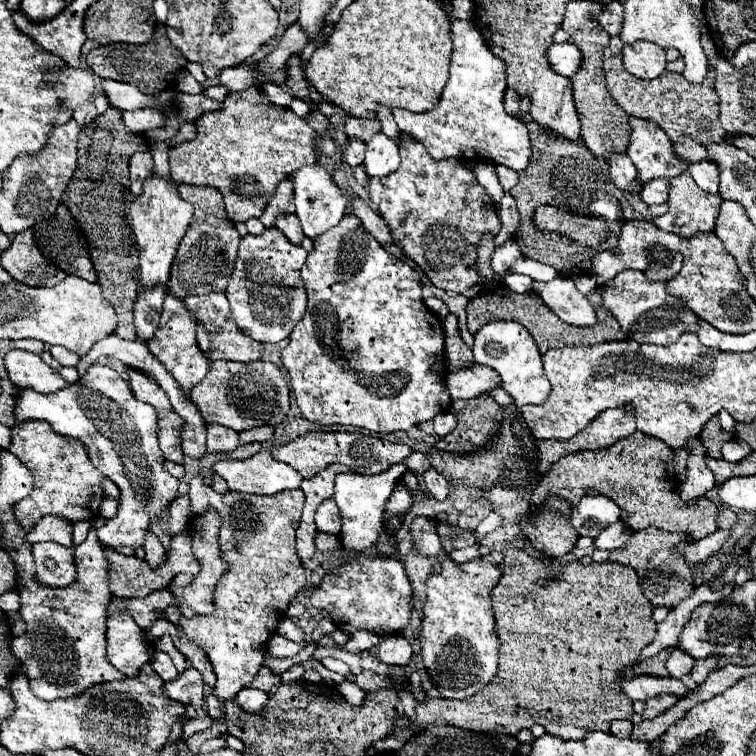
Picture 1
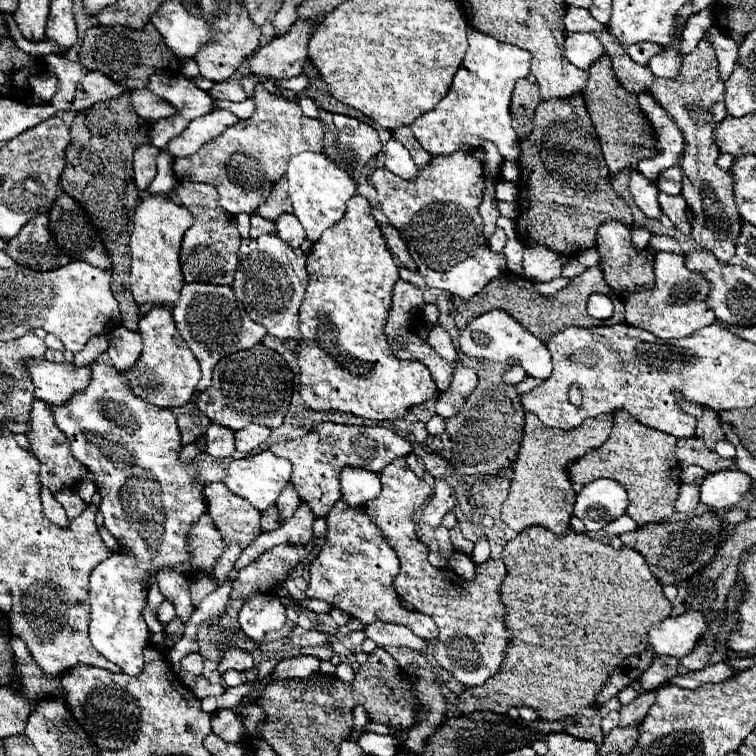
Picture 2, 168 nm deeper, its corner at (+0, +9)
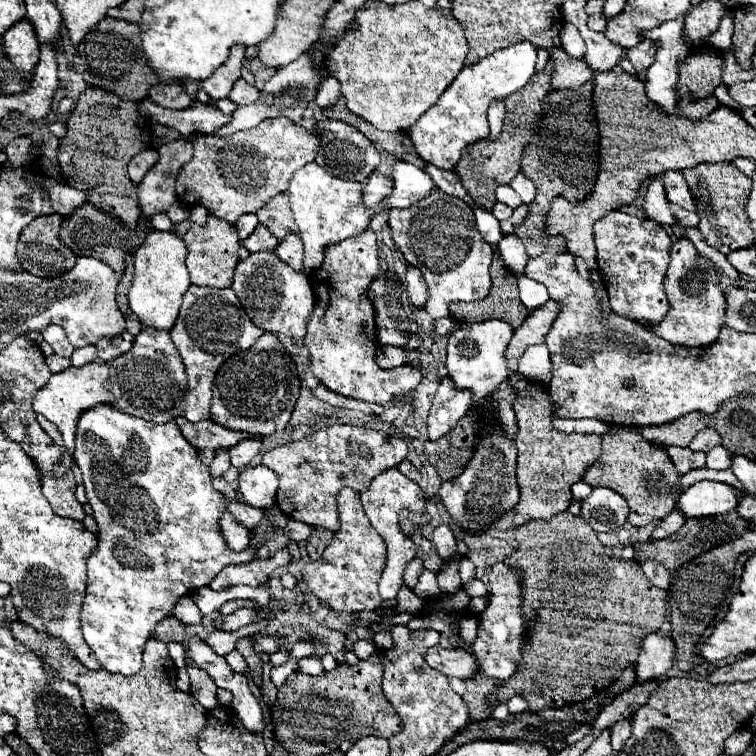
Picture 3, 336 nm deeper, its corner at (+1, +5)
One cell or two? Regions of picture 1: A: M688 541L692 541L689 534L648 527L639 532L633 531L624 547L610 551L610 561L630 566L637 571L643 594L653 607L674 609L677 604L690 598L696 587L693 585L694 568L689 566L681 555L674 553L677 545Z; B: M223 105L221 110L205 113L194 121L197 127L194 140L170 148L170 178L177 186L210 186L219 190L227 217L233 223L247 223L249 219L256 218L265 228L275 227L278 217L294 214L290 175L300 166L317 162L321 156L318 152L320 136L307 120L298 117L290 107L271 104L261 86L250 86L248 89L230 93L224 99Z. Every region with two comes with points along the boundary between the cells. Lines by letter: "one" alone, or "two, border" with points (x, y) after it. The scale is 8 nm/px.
A: one
B: two, border (289, 179), (285, 178), (274, 189), (258, 219)

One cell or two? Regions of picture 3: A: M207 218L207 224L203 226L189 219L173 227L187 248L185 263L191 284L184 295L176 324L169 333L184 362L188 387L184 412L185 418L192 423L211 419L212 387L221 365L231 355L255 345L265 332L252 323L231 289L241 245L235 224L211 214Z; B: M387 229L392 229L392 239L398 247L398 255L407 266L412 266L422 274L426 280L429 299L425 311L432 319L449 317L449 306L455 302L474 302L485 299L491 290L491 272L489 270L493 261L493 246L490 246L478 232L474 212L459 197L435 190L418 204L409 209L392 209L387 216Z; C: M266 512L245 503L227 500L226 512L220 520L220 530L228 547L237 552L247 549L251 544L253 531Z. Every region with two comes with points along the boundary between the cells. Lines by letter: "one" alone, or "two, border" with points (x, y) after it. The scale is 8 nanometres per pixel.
A: two, border (191, 284), (211, 286), (230, 288)
B: one
C: two, border (226, 510), (239, 522), (252, 532)

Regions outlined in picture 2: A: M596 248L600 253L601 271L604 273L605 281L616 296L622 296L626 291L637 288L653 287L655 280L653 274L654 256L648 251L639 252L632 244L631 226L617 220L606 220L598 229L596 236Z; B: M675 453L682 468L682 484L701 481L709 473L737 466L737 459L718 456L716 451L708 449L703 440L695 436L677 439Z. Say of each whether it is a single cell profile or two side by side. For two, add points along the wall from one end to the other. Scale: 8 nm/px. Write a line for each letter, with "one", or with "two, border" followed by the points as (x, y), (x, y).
A: one
B: two, border (682, 468), (689, 465), (698, 465), (707, 473)

